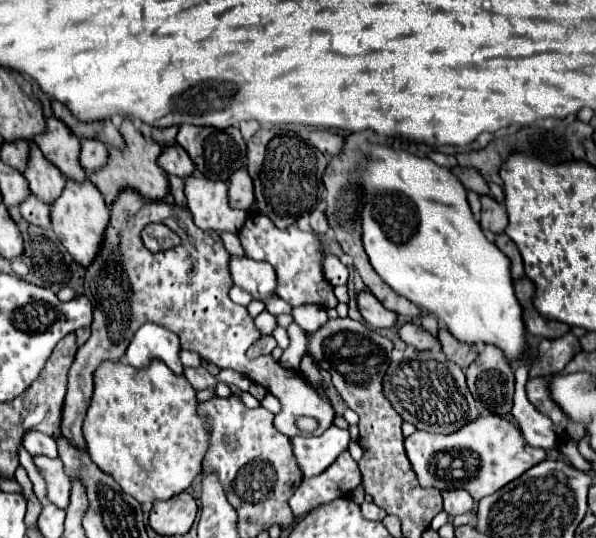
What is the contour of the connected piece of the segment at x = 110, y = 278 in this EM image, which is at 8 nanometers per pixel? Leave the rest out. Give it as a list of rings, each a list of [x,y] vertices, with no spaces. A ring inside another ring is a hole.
[[[123,192],[117,200],[115,206],[111,208],[111,222],[105,234],[103,250],[95,258],[95,262],[87,268],[85,274],[85,294],[93,296],[93,324],[91,324],[91,338],[77,350],[77,360],[73,362],[69,370],[69,384],[67,384],[67,396],[65,396],[65,408],[63,408],[63,436],[79,450],[85,450],[85,438],[81,434],[81,426],[85,420],[85,412],[89,408],[91,396],[93,396],[93,374],[103,362],[119,362],[139,330],[145,322],[155,322],[171,332],[175,332],[181,338],[181,348],[183,350],[193,350],[201,356],[201,360],[211,362],[215,366],[231,368],[235,372],[241,372],[243,376],[251,378],[253,382],[261,384],[265,390],[275,394],[281,402],[281,412],[275,416],[275,428],[283,432],[285,436],[293,438],[299,434],[297,428],[297,418],[299,416],[311,416],[319,422],[319,428],[313,434],[323,434],[331,424],[333,424],[333,406],[321,398],[315,388],[307,384],[307,380],[297,374],[295,370],[283,368],[279,362],[275,362],[271,356],[259,356],[255,360],[247,358],[247,348],[261,338],[261,332],[253,326],[253,318],[247,314],[243,306],[237,306],[229,298],[229,288],[233,286],[231,276],[229,276],[229,252],[223,248],[219,234],[213,234],[213,242],[193,242],[191,236],[183,228],[179,228],[179,220],[173,214],[173,208],[167,202],[147,202],[145,198],[139,198],[139,194],[133,192]],[[151,222],[161,222],[167,228],[171,228],[183,242],[175,248],[169,250],[159,250],[151,252],[149,248],[143,246],[141,242],[141,230],[151,224]]]

